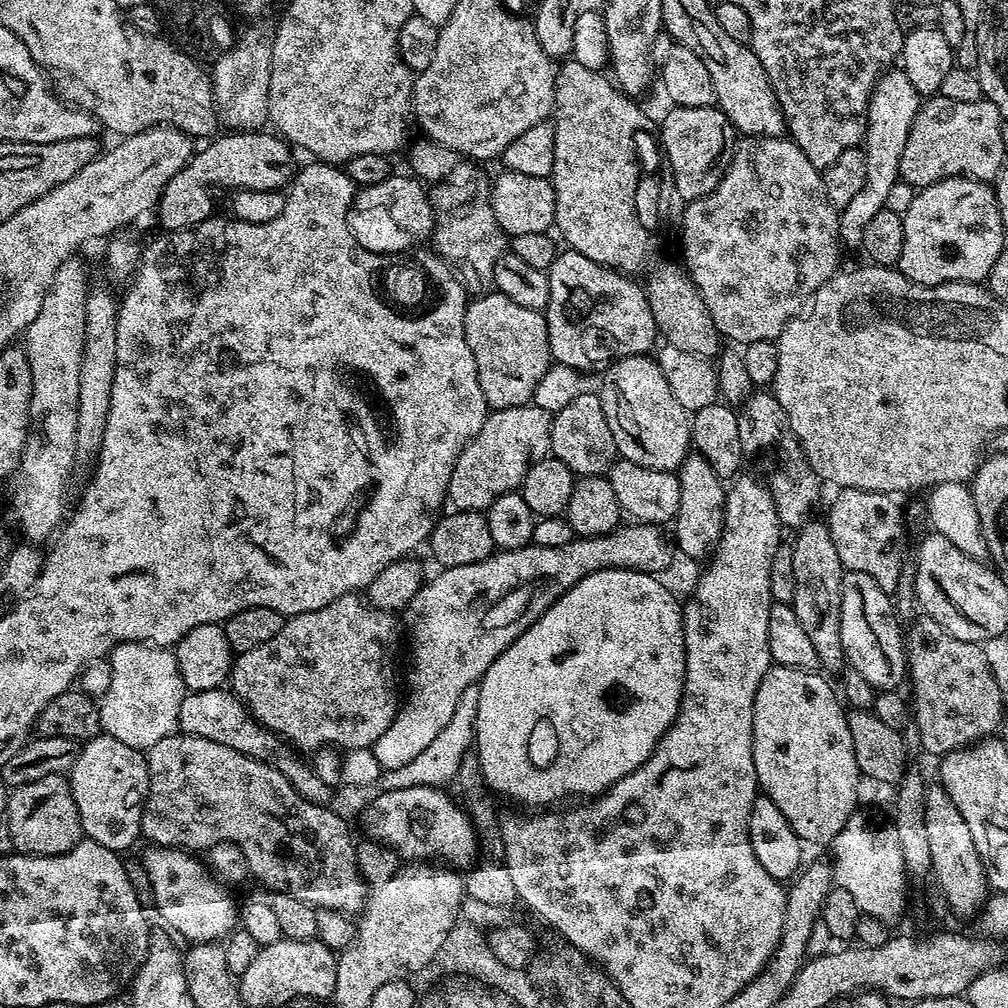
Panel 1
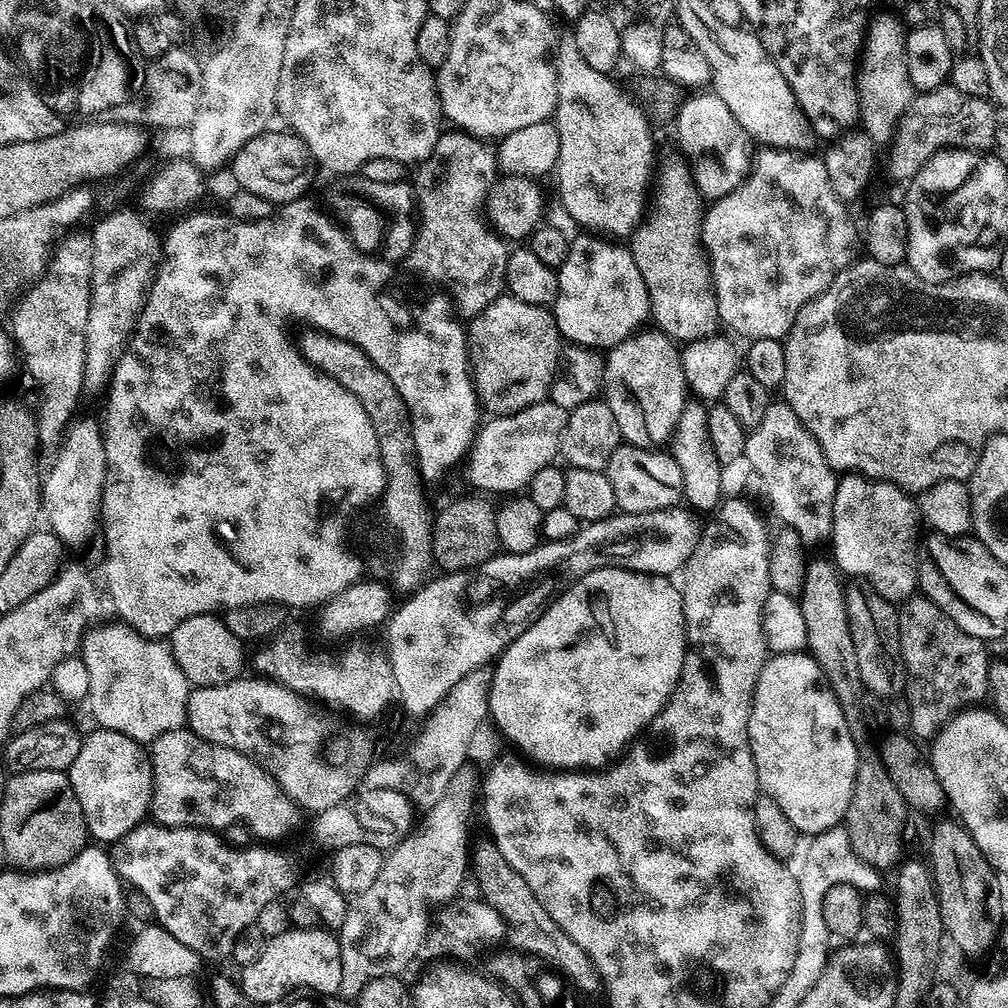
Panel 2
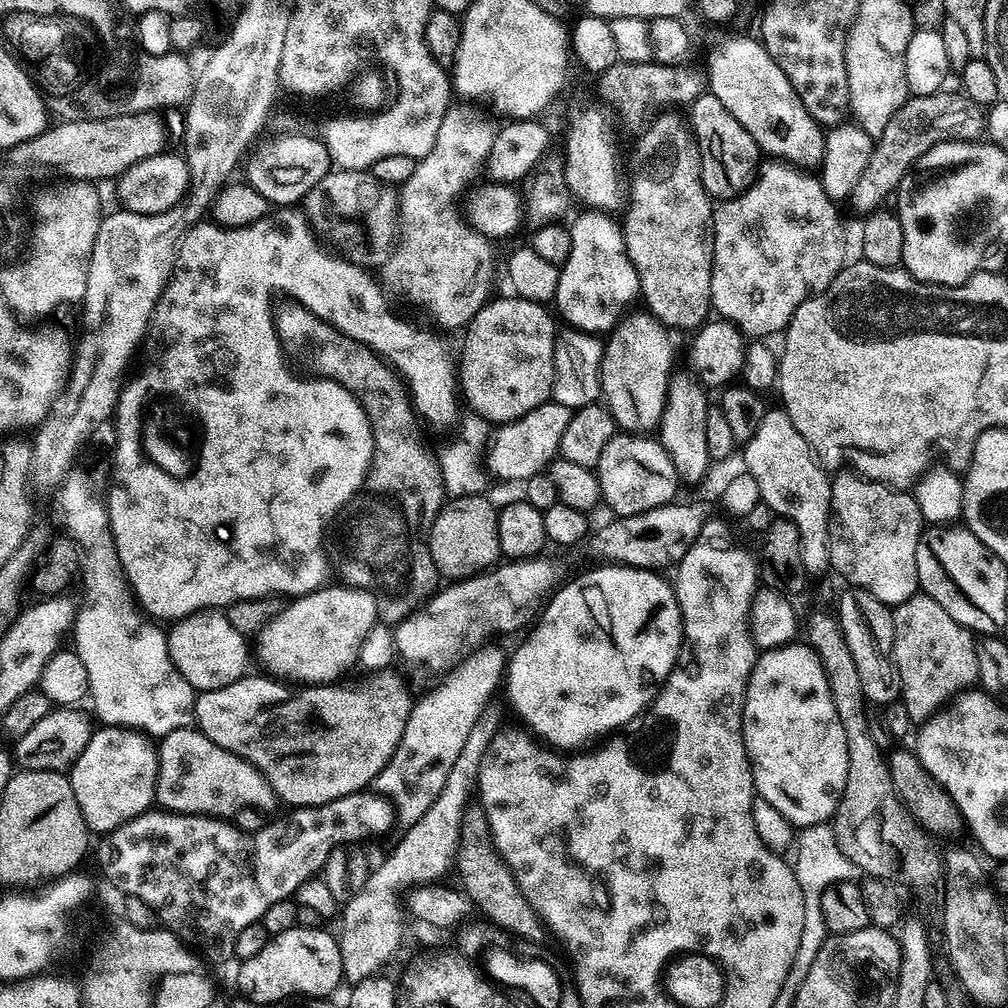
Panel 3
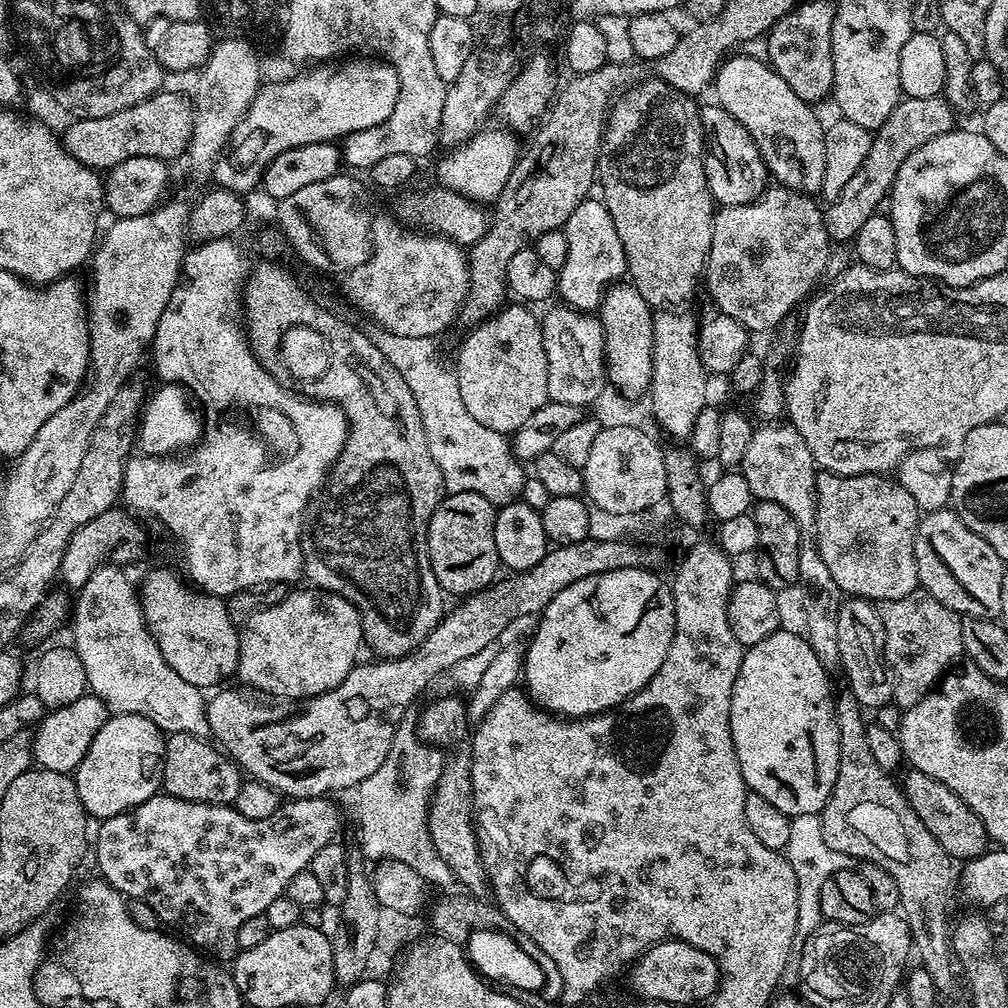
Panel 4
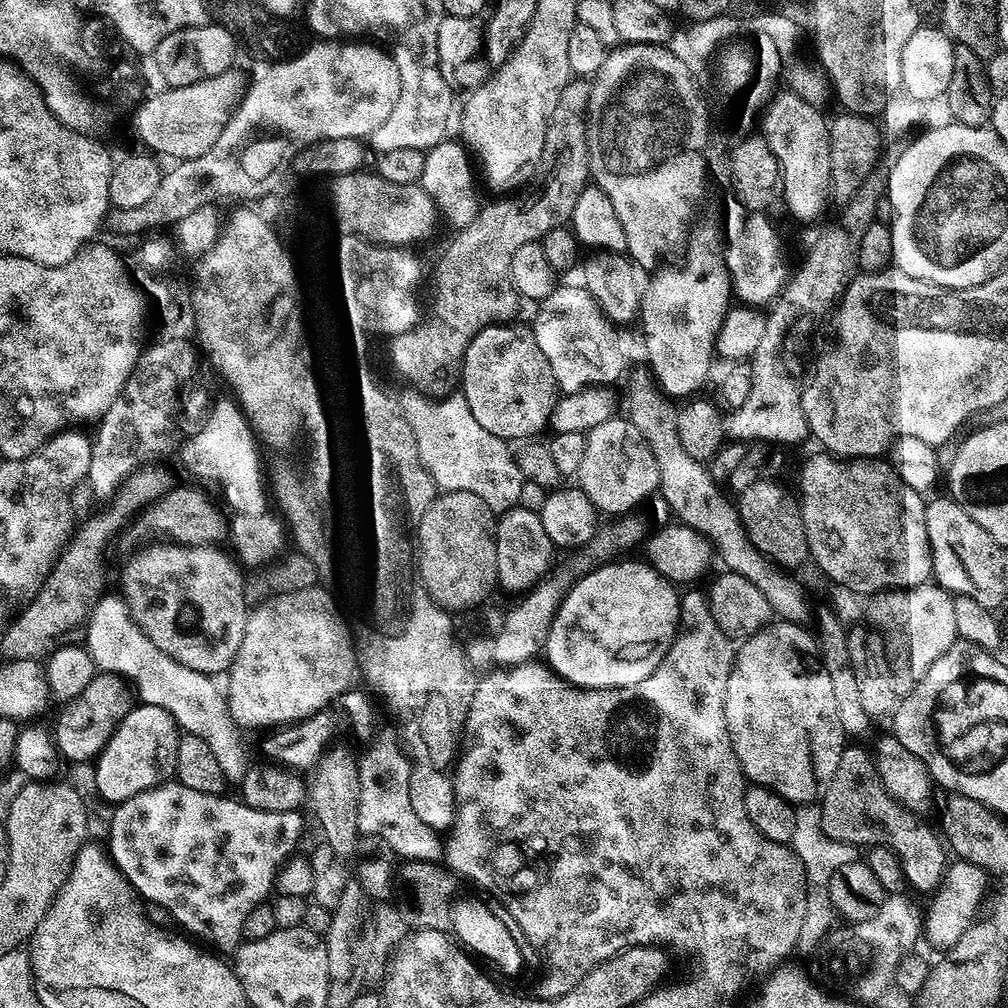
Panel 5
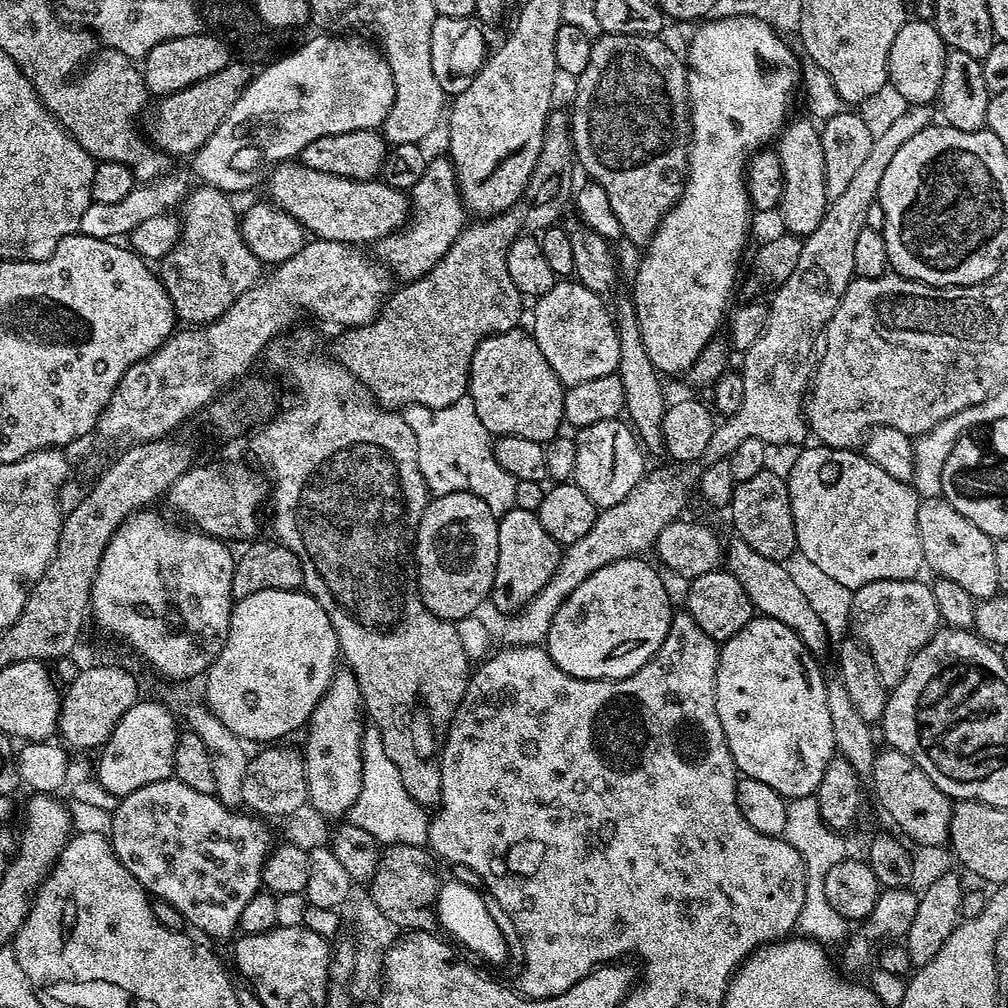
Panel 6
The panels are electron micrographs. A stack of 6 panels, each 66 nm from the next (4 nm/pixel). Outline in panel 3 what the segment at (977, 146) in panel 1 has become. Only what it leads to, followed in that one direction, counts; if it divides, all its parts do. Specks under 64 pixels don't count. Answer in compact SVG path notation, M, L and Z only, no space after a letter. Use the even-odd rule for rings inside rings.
M941 90L929 96L912 96L886 122L886 128L875 139L870 161L866 164L854 190L848 199L848 206L859 217L879 211L882 202L901 187L900 179L907 177L915 169L918 158L926 154L935 144L947 140L980 140L986 128L986 116L980 105L973 103L963 91Z

